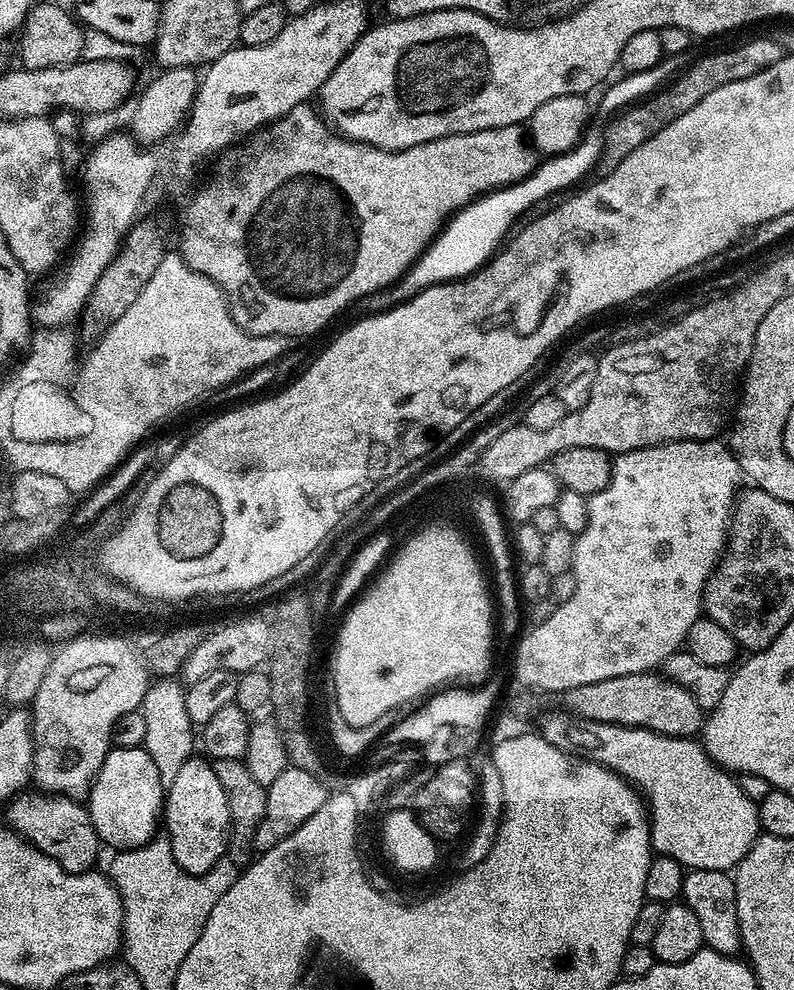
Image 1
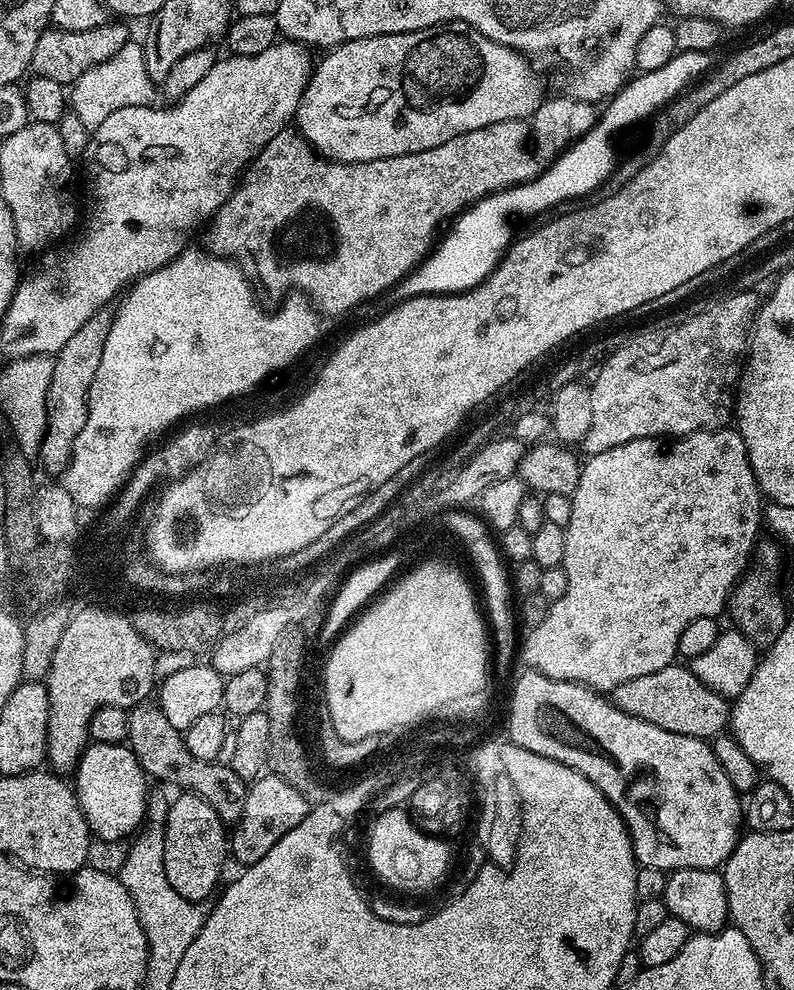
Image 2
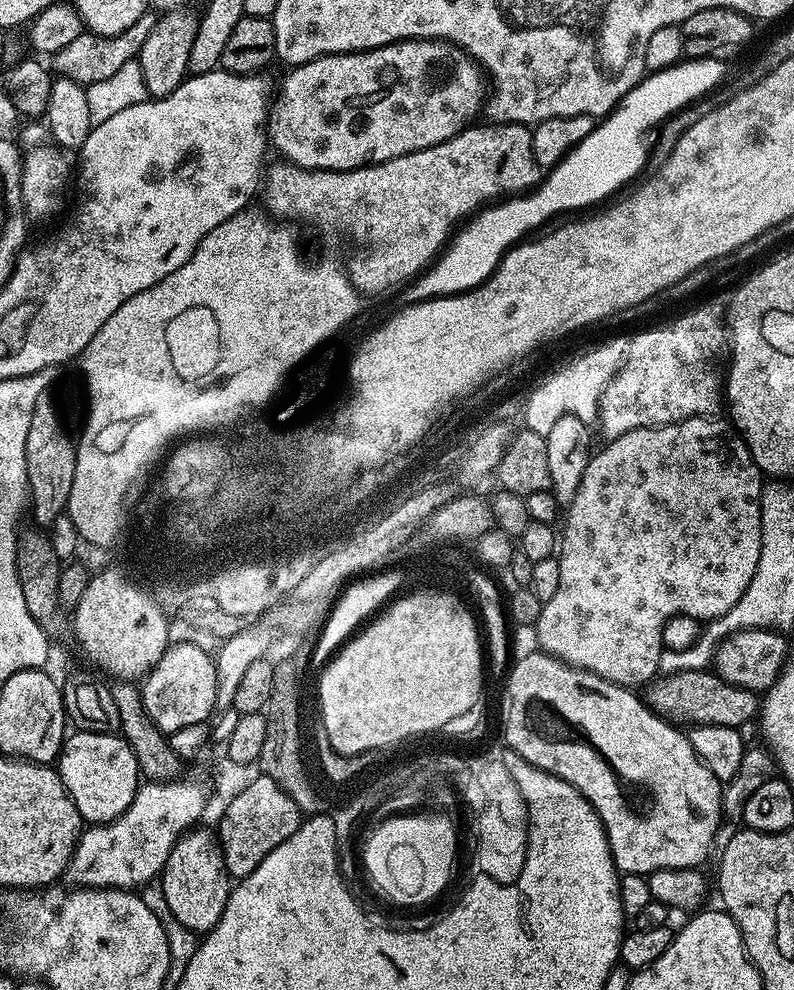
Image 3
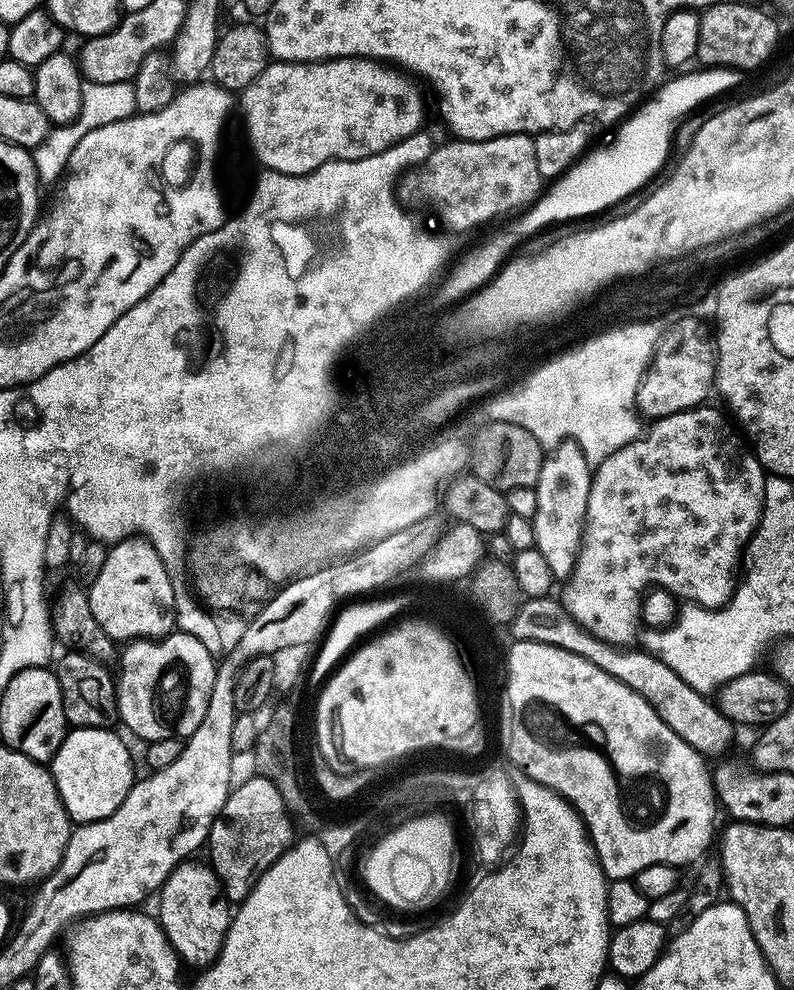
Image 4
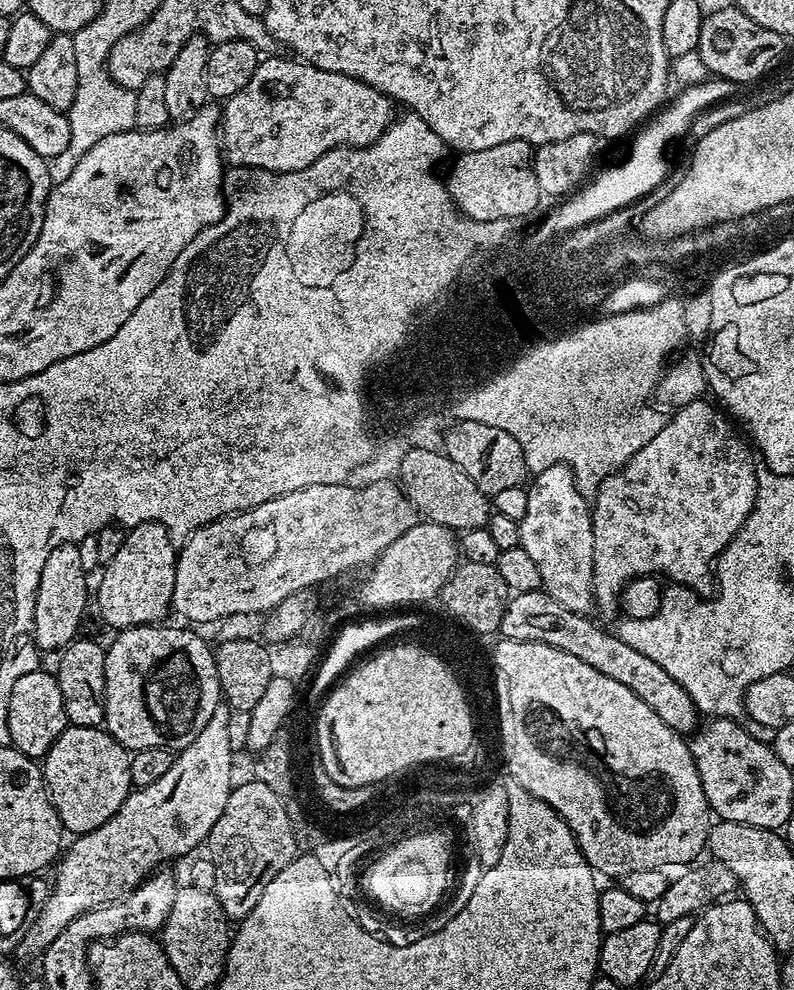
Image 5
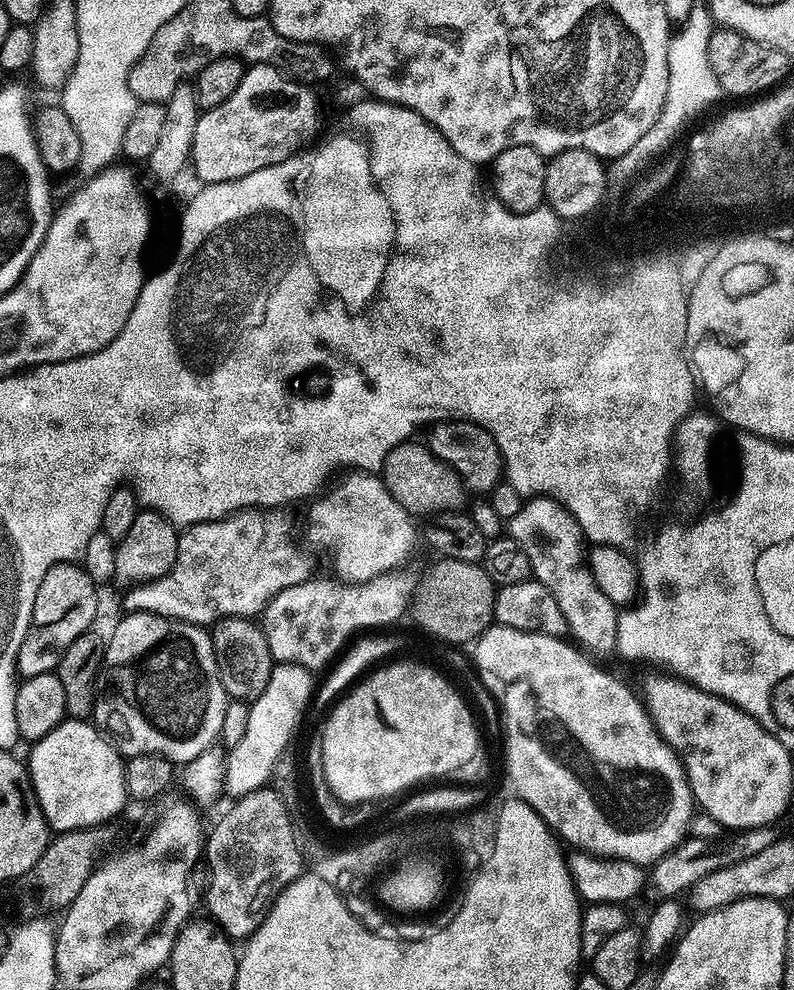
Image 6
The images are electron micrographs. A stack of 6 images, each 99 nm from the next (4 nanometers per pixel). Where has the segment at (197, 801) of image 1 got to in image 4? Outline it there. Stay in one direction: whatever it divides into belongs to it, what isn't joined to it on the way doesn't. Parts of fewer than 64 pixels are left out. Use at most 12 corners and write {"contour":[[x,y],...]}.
{"contour":[[207,863],[177,866],[158,919],[181,961],[203,970],[228,933],[230,901]]}

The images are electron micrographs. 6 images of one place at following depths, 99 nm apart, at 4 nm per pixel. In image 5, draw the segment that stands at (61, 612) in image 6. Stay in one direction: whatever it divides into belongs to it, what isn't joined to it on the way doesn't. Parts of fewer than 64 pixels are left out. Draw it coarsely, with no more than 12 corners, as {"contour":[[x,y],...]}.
{"contour":[[74,543],[42,566],[32,639],[59,653],[77,639],[90,588]]}

